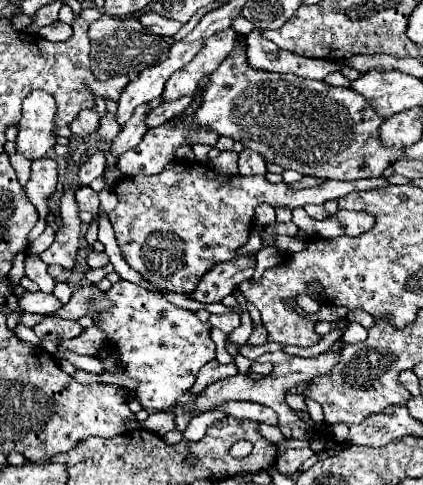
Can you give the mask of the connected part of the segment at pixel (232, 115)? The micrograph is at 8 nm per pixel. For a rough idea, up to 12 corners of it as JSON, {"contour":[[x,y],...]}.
{"contour":[[236,37],[192,115],[118,159],[156,175],[200,129],[324,179],[404,159],[350,87],[254,69]]}

